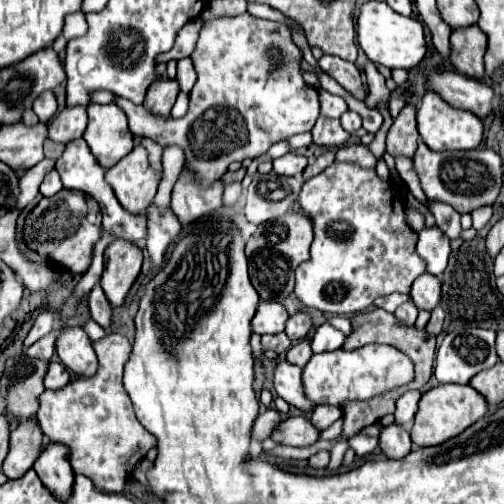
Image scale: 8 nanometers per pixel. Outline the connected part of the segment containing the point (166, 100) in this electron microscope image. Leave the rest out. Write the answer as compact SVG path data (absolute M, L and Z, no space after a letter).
M159 78L155 80L149 90L147 90L147 98L145 98L145 106L151 108L153 112L161 114L161 116L169 116L177 94L181 92L177 80L169 80L169 78Z

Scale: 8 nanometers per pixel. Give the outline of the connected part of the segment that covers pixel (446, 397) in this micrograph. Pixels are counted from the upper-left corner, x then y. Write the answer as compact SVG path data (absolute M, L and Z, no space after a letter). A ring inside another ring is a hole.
M441 384L429 392L425 392L419 400L419 410L415 414L415 424L411 428L411 438L417 446L435 446L443 440L449 440L457 434L461 434L465 428L475 424L479 418L487 414L487 400L473 388L473 386L447 386Z

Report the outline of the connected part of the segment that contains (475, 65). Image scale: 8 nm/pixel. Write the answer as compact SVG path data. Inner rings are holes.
M477 24L455 28L451 32L451 64L469 78L483 76L483 54L487 48L487 36Z

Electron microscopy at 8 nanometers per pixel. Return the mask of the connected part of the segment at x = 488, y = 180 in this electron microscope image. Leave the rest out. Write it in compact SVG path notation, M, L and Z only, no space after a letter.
M419 142L417 152L413 156L415 172L421 180L421 188L429 200L441 200L457 208L457 212L473 212L475 208L489 206L495 202L501 190L501 158L497 152L489 148L475 148L475 150L445 150L435 152L427 144Z

